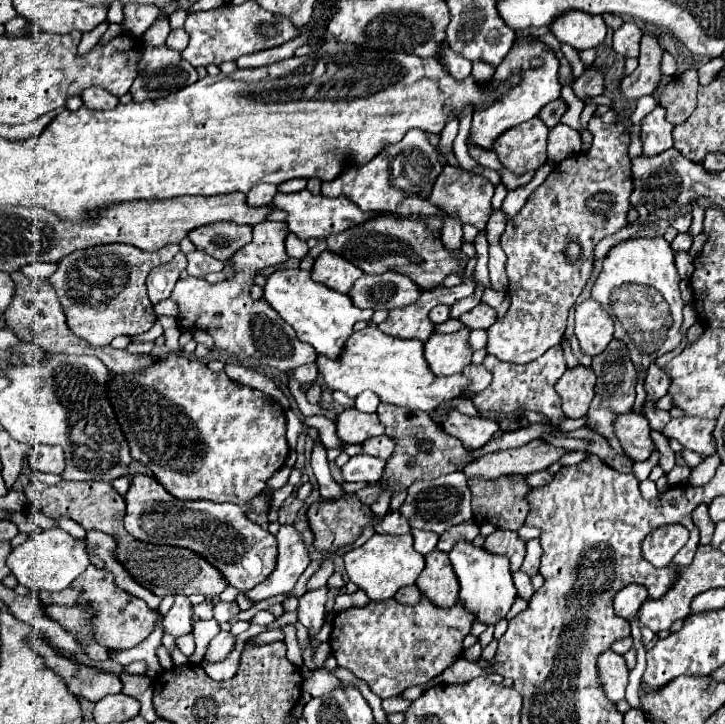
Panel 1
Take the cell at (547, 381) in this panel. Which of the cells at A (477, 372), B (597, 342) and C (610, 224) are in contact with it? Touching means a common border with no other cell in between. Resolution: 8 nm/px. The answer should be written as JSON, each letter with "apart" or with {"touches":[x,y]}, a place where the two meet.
{"A":{"touches":[491,378]},"B":"apart","C":{"touches":[521,363]}}

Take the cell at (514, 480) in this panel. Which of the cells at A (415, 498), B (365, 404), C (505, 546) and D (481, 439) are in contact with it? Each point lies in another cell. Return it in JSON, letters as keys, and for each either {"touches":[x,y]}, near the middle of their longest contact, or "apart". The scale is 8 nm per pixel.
{"A":{"touches":[470,497]},"B":"apart","C":{"touches":[506,529]},"D":"apart"}

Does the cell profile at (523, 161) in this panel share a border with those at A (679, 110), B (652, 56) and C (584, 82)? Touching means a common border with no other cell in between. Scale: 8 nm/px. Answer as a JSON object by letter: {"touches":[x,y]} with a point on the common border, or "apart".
{"A":"apart","B":"apart","C":"apart"}

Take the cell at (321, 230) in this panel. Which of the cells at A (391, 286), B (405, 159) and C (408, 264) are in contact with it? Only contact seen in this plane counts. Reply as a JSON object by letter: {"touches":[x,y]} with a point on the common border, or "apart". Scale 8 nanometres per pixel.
{"A":"apart","B":{"touches":[348,199]},"C":{"touches":[350,227]}}

